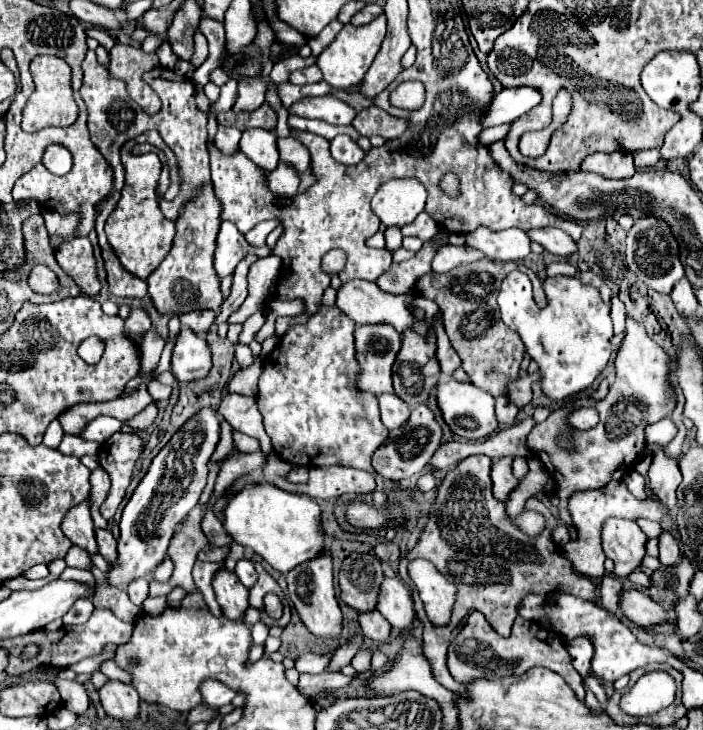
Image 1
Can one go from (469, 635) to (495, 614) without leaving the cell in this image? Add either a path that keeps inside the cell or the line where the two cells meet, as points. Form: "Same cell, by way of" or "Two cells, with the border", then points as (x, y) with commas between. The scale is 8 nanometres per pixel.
Two cells, with the border (467, 618), (471, 611), (481, 612), (486, 617), (489, 625), (496, 631), (496, 634), (507, 638), (511, 634), (512, 626), (516, 623), (518, 614)

